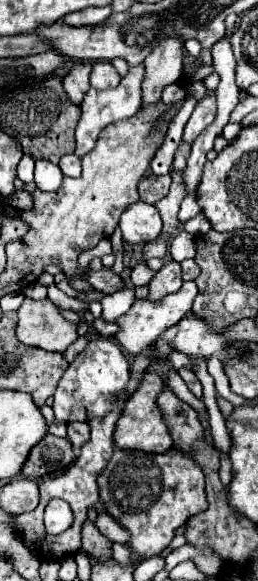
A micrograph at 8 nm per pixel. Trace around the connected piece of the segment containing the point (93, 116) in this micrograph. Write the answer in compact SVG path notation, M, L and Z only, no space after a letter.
M138 64L138 66L130 66L128 74L122 78L122 82L116 88L112 88L112 90L90 88L88 90L86 98L80 104L82 116L76 126L76 152L74 154L78 154L82 158L84 154L88 154L94 148L102 128L106 128L112 122L126 120L140 110L140 106L142 106L142 80L144 80L144 64Z

